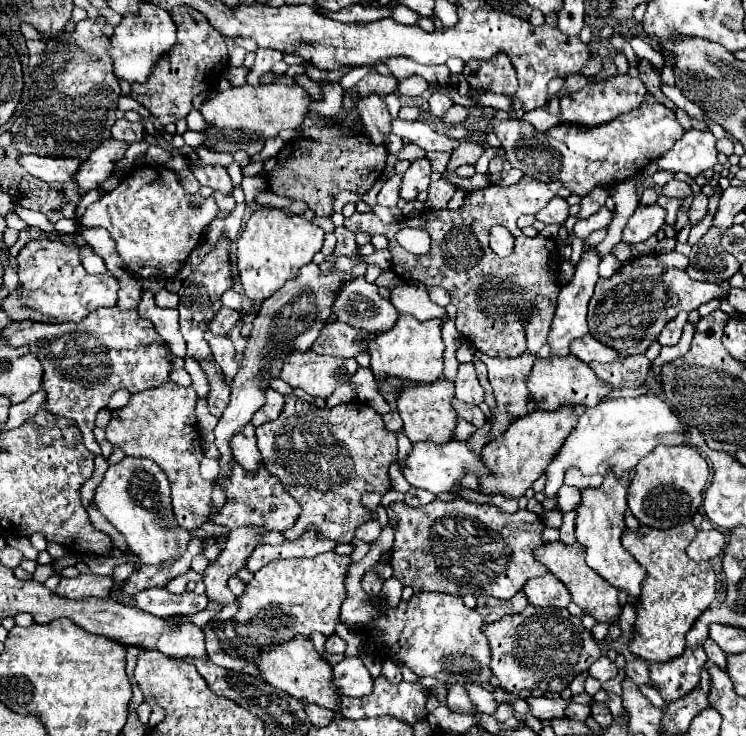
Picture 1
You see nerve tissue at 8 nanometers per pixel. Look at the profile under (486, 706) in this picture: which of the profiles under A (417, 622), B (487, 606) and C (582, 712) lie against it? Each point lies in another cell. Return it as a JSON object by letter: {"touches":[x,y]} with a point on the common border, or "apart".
{"A":{"touches":[471,682]},"B":"apart","C":"apart"}

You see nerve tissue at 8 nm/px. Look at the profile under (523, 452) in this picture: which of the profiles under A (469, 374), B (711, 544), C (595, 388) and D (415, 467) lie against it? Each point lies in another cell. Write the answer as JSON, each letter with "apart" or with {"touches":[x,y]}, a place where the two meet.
{"A":"apart","B":"apart","C":{"touches":[556,408]},"D":{"touches":[486,465]}}

